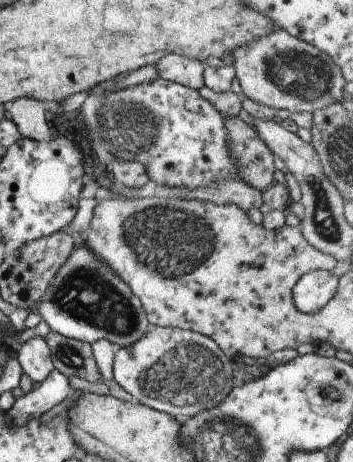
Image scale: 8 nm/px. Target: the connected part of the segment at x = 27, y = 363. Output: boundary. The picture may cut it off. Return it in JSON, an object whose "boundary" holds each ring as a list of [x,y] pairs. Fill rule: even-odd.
{"boundary":[[[31,338],[17,349],[17,362],[21,372],[32,382],[43,382],[54,369],[45,339]]]}

